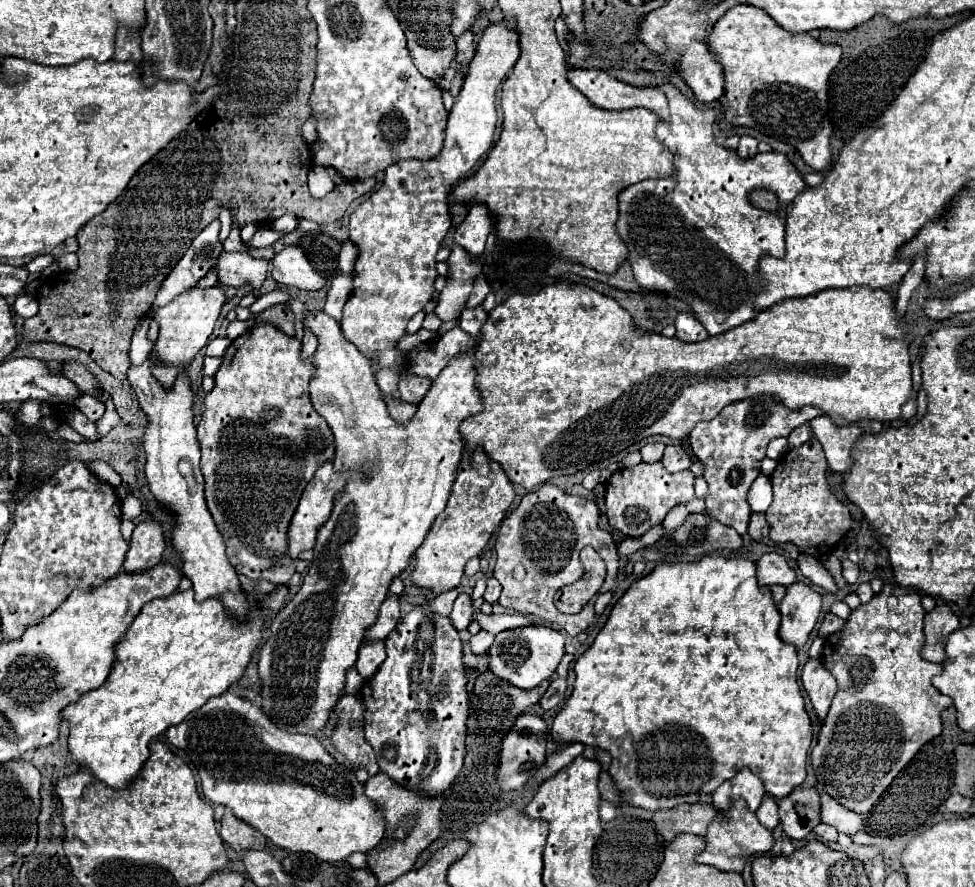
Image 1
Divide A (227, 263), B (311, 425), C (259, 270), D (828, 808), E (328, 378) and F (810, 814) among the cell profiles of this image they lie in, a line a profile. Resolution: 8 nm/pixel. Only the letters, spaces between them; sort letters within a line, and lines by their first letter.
A C
B
D
E
F

